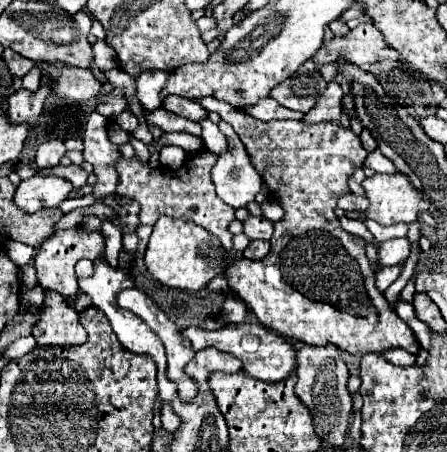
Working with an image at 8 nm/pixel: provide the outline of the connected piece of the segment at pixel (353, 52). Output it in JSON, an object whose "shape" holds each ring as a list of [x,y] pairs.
{"shape":[[[362,18],[358,28],[350,30],[344,38],[334,38],[330,44],[324,44],[312,60],[316,64],[332,64],[338,58],[348,58],[366,70],[370,64],[380,60],[380,50],[384,48],[388,48],[388,44],[382,40],[382,32],[374,28],[370,18]]]}

